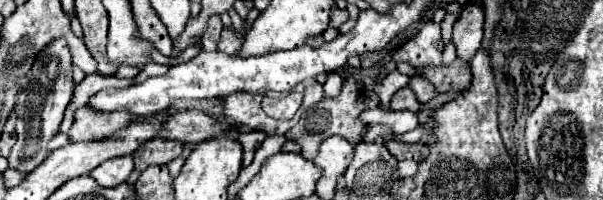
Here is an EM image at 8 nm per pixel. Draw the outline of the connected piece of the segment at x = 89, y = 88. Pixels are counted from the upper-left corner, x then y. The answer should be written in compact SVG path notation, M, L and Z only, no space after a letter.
M90 74L86 76L74 90L74 96L72 96L72 102L68 104L66 108L66 114L64 114L64 120L62 120L62 126L58 132L68 132L70 126L72 126L72 120L74 120L74 112L82 106L88 104L88 100L102 88L128 88L134 84L133 79L127 78L106 78L106 76L96 76L96 74Z

